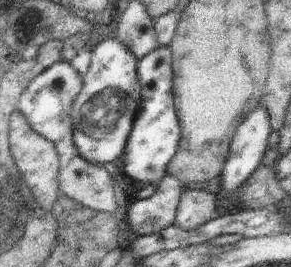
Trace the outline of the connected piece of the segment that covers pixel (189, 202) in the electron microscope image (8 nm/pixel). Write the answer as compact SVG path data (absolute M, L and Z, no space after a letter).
M184 189L173 223L186 231L195 230L214 219L214 213L214 194L208 194L203 190Z

